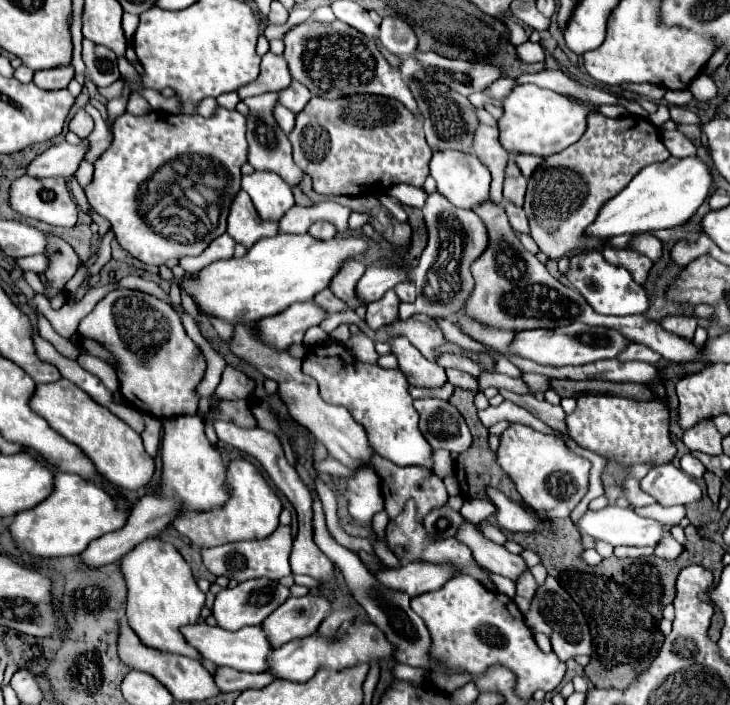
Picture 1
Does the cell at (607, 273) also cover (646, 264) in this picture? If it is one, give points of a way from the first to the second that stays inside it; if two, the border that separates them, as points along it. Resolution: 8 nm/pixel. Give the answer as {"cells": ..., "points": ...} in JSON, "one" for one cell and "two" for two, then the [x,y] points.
{"cells":"two","points":[[602,252],[607,262],[623,266],[631,273],[635,282],[644,286]]}

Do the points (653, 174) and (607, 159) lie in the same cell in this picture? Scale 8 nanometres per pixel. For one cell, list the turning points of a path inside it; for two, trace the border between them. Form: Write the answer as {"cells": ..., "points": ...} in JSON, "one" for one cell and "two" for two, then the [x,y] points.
{"cells":"two","points":[[589,237],[586,235],[588,227],[597,219],[601,208],[611,198],[622,192],[645,166],[655,162],[664,162],[672,155]]}

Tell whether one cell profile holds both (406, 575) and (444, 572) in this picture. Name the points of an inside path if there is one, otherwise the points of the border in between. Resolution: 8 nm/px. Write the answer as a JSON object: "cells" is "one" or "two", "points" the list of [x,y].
{"cells":"one","points":[[425,576]]}

